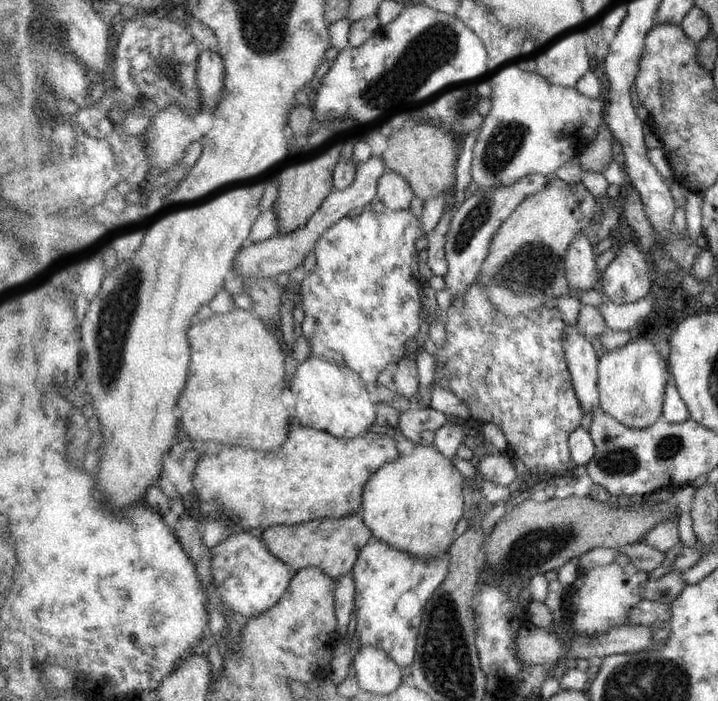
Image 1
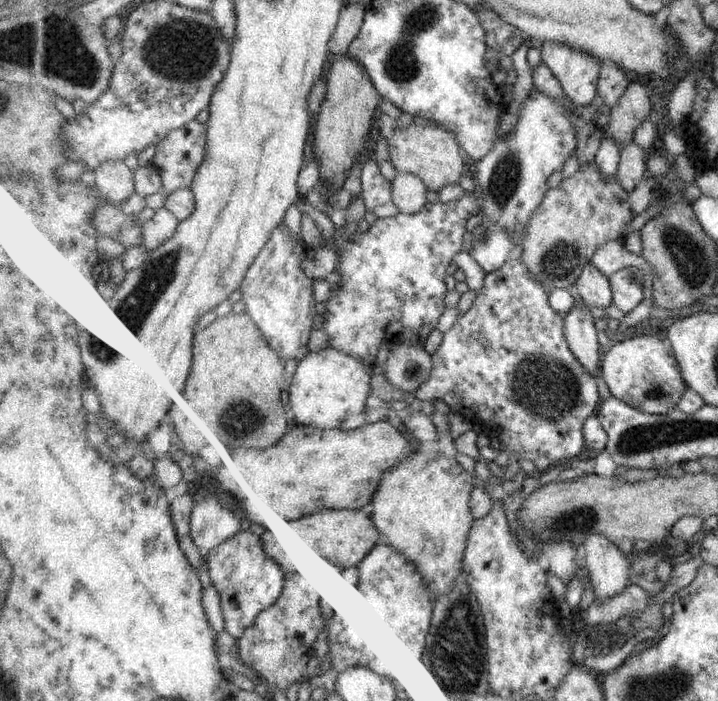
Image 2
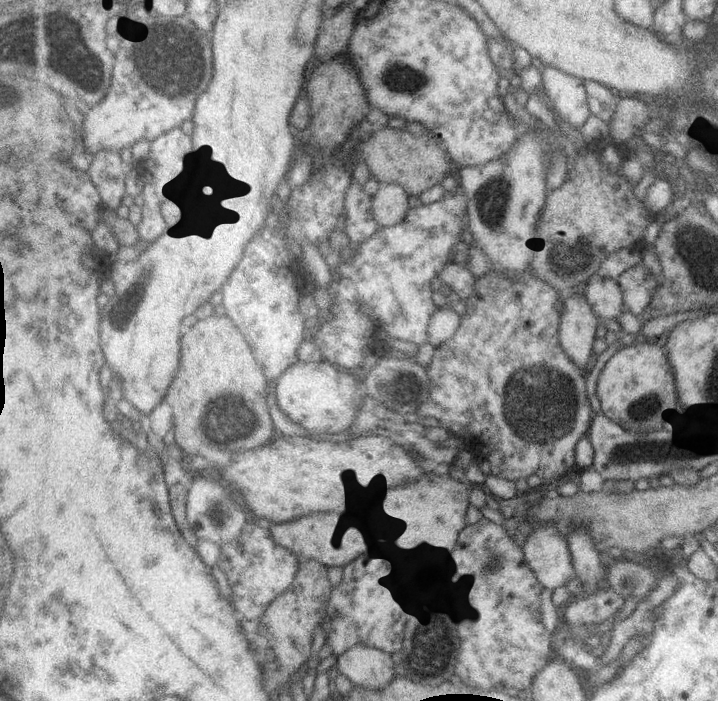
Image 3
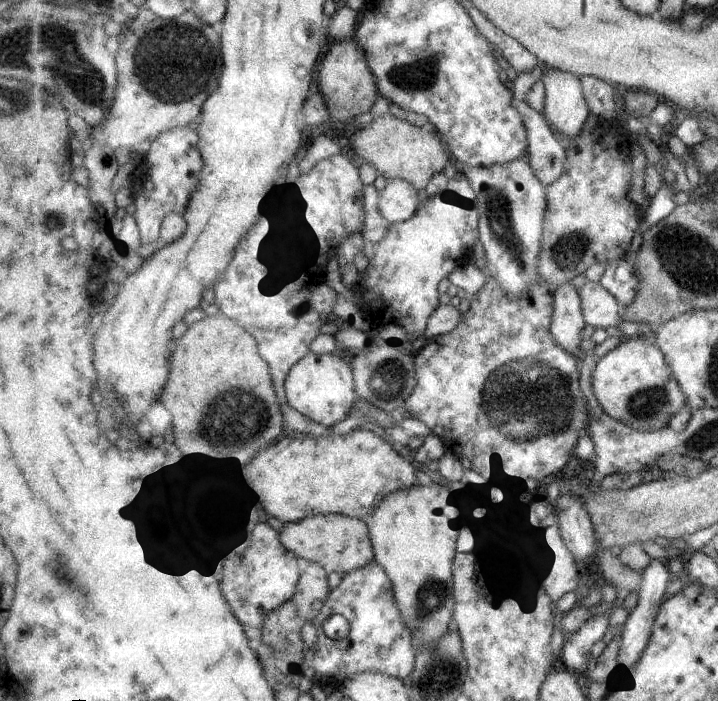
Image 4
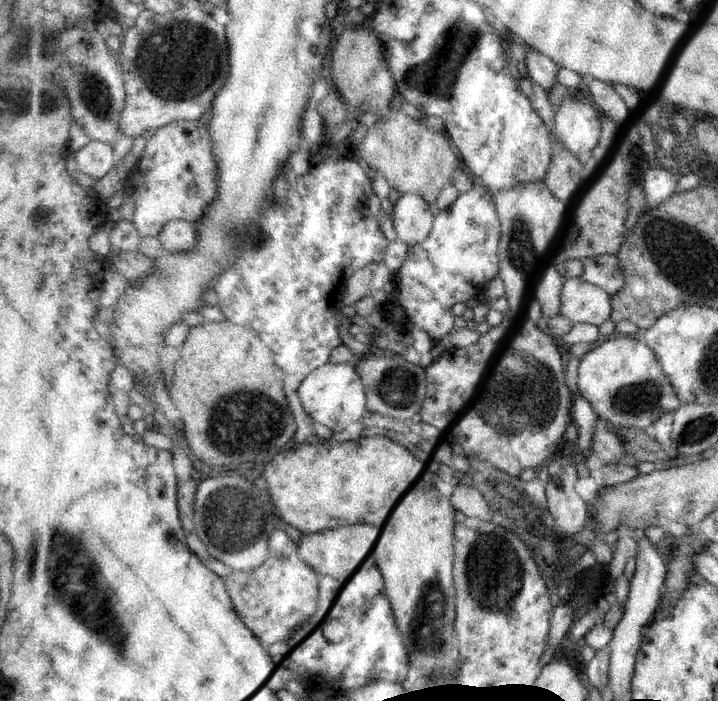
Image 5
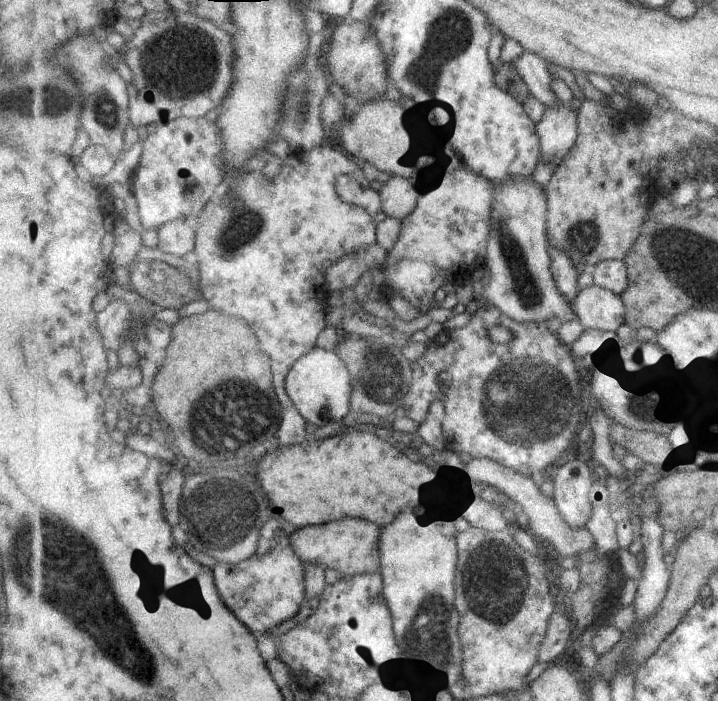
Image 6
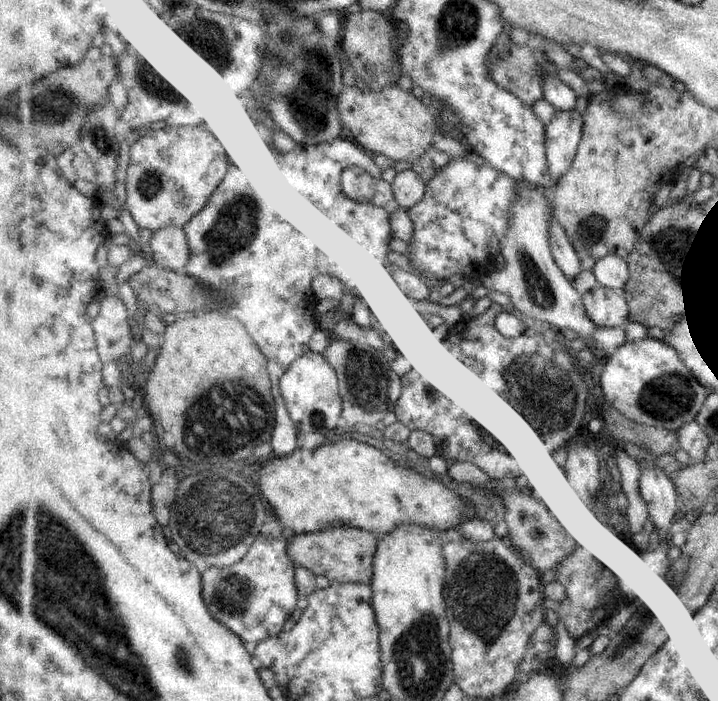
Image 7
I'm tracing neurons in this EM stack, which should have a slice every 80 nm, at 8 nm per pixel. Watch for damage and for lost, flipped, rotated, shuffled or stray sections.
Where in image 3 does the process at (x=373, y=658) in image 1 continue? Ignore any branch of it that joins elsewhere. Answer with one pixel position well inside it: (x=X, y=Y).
(x=363, y=666)

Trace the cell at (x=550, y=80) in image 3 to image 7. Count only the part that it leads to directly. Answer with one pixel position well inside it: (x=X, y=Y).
(x=566, y=129)

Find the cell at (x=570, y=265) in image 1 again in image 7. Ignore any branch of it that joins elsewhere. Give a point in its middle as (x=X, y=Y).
(x=606, y=307)

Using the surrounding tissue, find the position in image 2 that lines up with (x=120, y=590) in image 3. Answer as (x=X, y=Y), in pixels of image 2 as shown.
(x=114, y=599)

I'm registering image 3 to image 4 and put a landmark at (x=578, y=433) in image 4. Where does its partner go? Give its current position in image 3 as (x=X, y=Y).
(x=582, y=439)

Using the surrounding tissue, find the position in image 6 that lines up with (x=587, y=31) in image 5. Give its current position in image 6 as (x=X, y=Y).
(x=574, y=28)

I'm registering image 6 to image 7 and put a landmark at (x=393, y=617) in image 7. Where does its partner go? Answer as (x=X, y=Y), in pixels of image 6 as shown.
(x=404, y=608)

